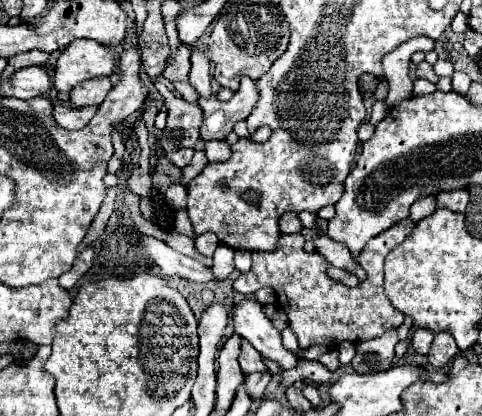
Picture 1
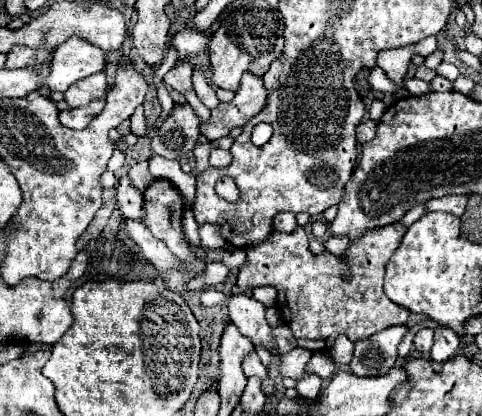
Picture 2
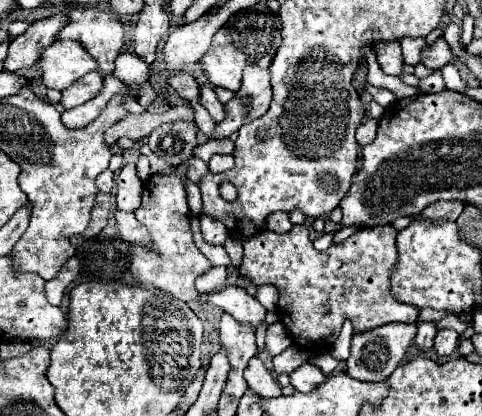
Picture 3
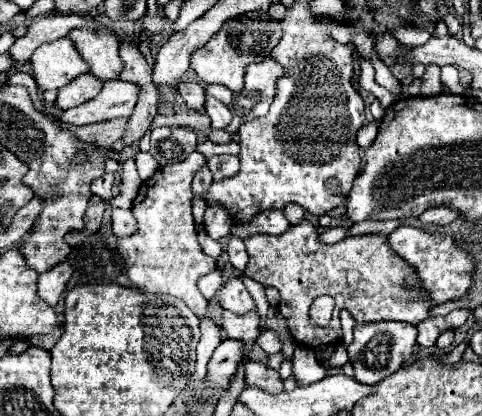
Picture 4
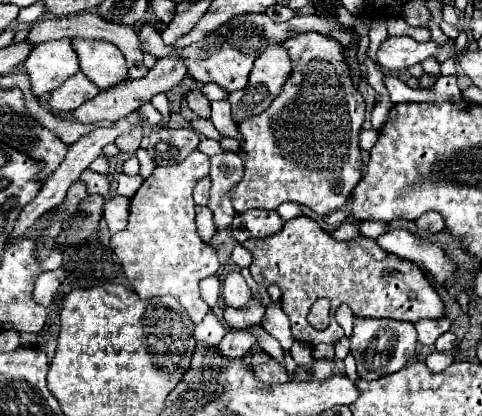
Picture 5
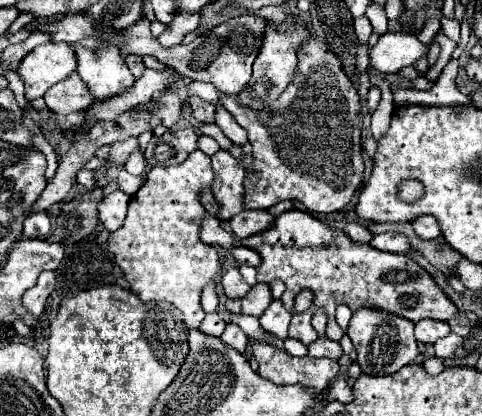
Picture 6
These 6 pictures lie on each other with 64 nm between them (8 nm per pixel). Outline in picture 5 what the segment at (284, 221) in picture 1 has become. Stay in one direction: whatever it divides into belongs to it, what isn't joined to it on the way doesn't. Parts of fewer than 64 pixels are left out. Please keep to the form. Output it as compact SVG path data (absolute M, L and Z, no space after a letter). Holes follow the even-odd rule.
M248 210L244 214L234 216L232 236L242 244L248 238L270 236L272 232L278 232L282 228L282 224L284 224L284 220L278 216L278 212Z

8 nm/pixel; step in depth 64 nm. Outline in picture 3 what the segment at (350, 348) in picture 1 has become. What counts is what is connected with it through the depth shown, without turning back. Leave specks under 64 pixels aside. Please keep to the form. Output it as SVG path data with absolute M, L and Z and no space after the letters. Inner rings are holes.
M346 318L346 322L342 326L342 332L340 332L340 336L338 336L338 340L334 342L334 348L332 348L332 356L334 358L338 358L338 360L346 360L348 358L350 338L352 338L352 322Z

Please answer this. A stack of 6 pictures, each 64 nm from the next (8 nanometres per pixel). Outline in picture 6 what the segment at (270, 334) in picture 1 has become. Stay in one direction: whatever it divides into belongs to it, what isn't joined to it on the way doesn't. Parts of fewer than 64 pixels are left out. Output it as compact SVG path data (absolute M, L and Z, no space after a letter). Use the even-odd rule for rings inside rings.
M232 266L222 276L222 288L224 288L224 292L226 292L228 298L240 298L240 296L244 296L248 292L250 286L244 282L244 278L240 276L240 272Z

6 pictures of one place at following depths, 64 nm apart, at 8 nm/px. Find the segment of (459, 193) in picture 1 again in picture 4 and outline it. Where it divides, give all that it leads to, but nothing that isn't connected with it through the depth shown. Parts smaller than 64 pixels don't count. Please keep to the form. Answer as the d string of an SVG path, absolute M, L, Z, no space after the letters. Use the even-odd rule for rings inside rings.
M430 208L430 210L426 210L418 220L422 222L422 224L436 224L436 226L446 226L446 224L450 224L452 220L454 220L456 216L452 216L452 212L448 212L448 208Z

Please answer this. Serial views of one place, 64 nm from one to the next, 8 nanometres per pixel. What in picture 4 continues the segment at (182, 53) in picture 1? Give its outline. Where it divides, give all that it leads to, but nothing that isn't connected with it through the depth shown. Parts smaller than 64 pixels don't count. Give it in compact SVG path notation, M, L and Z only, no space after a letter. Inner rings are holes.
M184 80L178 84L178 92L180 92L182 100L188 104L188 108L192 108L196 112L204 112L206 94L200 84L196 84L194 80Z

